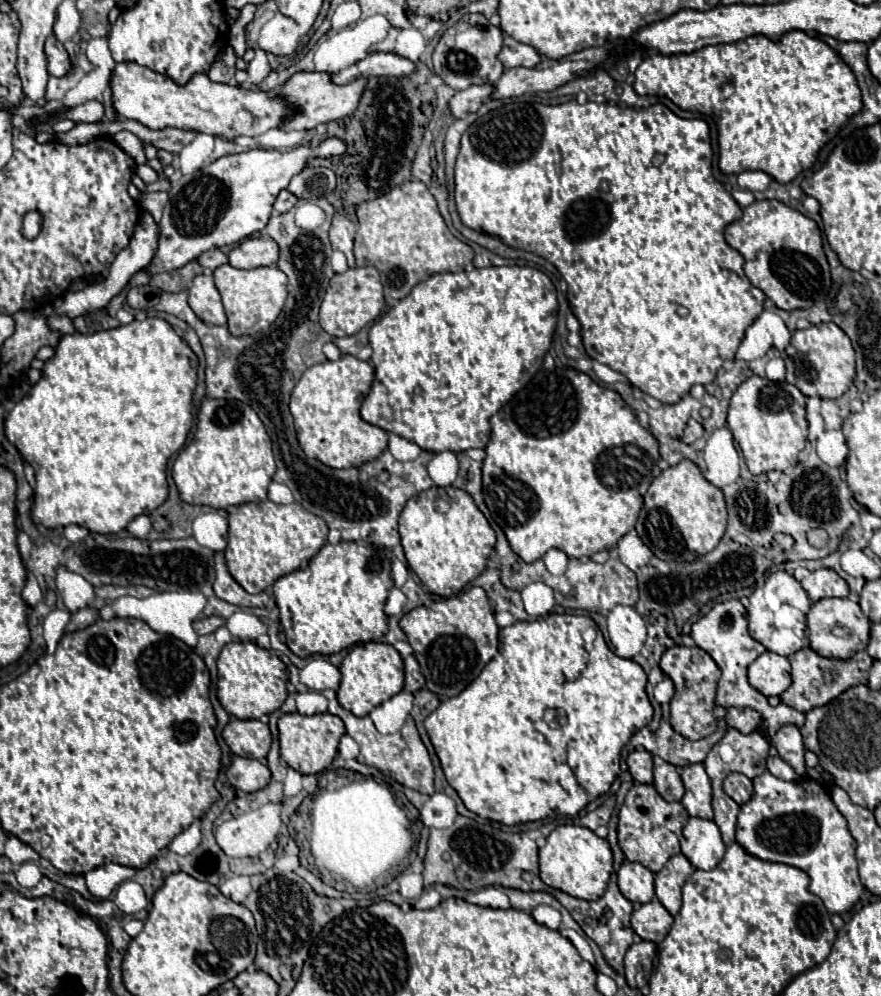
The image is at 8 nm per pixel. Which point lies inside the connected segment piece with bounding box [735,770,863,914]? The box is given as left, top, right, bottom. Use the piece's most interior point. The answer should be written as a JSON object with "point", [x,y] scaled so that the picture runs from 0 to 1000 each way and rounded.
{"point":[904,826]}

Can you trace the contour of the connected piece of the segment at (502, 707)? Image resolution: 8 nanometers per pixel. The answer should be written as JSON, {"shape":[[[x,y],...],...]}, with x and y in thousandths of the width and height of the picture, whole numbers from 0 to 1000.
{"shape":[[[623,616],[621,620],[603,622],[603,624],[587,624],[578,631],[569,631],[566,635],[566,657],[551,669],[551,673],[516,701],[510,701],[498,707],[494,715],[489,715],[482,721],[482,733],[487,737],[487,743],[494,751],[494,757],[501,765],[501,771],[505,775],[507,785],[519,793],[521,801],[535,813],[537,817],[562,823],[575,829],[603,825],[603,823],[616,823],[632,817],[655,817],[659,811],[664,811],[669,805],[687,797],[696,783],[703,777],[703,763],[705,763],[705,751],[714,745],[714,741],[734,729],[741,721],[741,709],[732,697],[734,679],[730,671],[712,661],[703,661],[691,653],[691,649],[684,643],[684,637],[678,627],[669,618],[650,618],[650,616]]]}

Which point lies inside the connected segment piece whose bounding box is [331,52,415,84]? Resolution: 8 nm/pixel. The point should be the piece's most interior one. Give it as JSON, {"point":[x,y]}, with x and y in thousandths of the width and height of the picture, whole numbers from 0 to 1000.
{"point":[432,63]}

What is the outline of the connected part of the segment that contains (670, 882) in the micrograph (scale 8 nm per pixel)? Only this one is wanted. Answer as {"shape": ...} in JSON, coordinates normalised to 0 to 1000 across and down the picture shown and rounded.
{"shape":[[[768,857],[759,861],[750,876],[743,878],[743,900],[762,920],[766,920],[773,912],[773,892],[787,873],[789,871],[782,867],[782,863],[775,857]]]}

